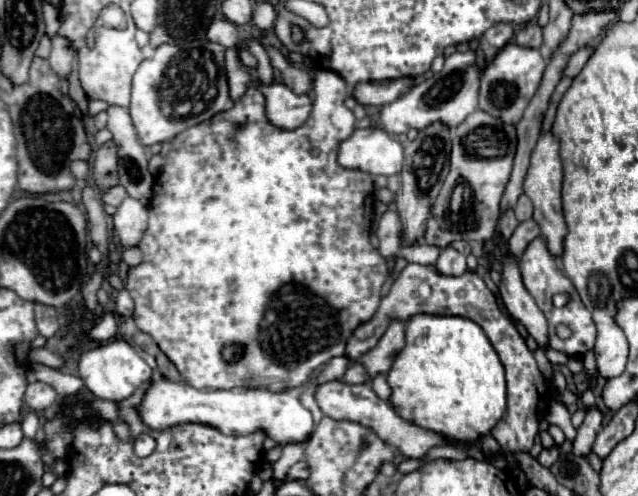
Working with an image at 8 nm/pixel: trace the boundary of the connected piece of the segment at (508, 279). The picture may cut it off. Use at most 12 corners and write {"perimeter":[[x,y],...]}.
{"perimeter":[[503,262],[499,292],[509,314],[539,348],[549,346],[547,320],[525,290],[519,264]]}

